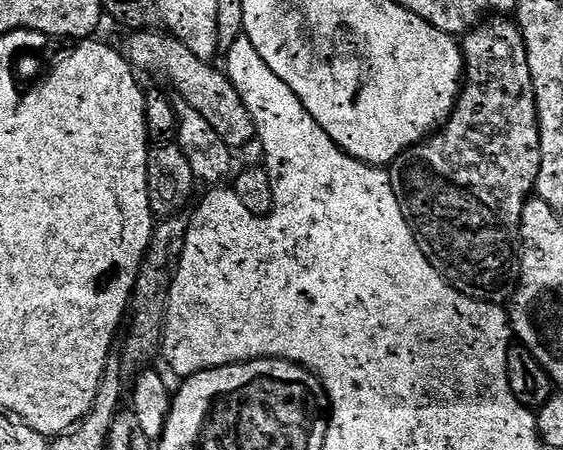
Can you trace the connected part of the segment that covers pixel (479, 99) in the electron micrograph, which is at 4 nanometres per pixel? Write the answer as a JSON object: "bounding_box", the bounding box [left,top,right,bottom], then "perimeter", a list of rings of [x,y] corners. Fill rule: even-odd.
{"bounding_box":[401,17,541,304],"perimeter":[[[491,17],[474,27],[472,31],[462,36],[461,46],[466,70],[469,72],[469,82],[462,88],[461,98],[455,104],[450,119],[438,128],[429,138],[412,147],[406,156],[407,168],[403,171],[403,187],[401,183],[401,202],[403,211],[415,231],[415,240],[421,245],[425,257],[443,274],[451,286],[456,287],[463,295],[471,299],[479,299],[482,303],[506,304],[512,298],[513,288],[518,284],[521,274],[521,240],[519,230],[523,220],[523,210],[532,192],[535,182],[541,173],[541,133],[539,132],[539,110],[535,100],[535,86],[529,69],[529,53],[527,42],[519,30],[518,22],[507,17]]]}

